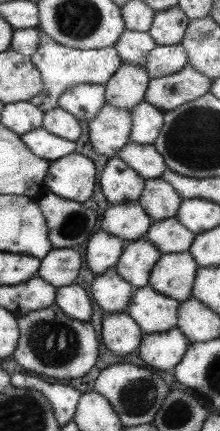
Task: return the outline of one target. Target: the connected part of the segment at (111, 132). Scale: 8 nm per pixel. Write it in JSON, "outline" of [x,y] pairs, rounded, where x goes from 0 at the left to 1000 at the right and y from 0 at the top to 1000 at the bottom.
{"outline":[[[477,239],[427,274],[395,281],[395,292],[418,343],[486,364],[523,364],[586,327],[595,265]]]}

